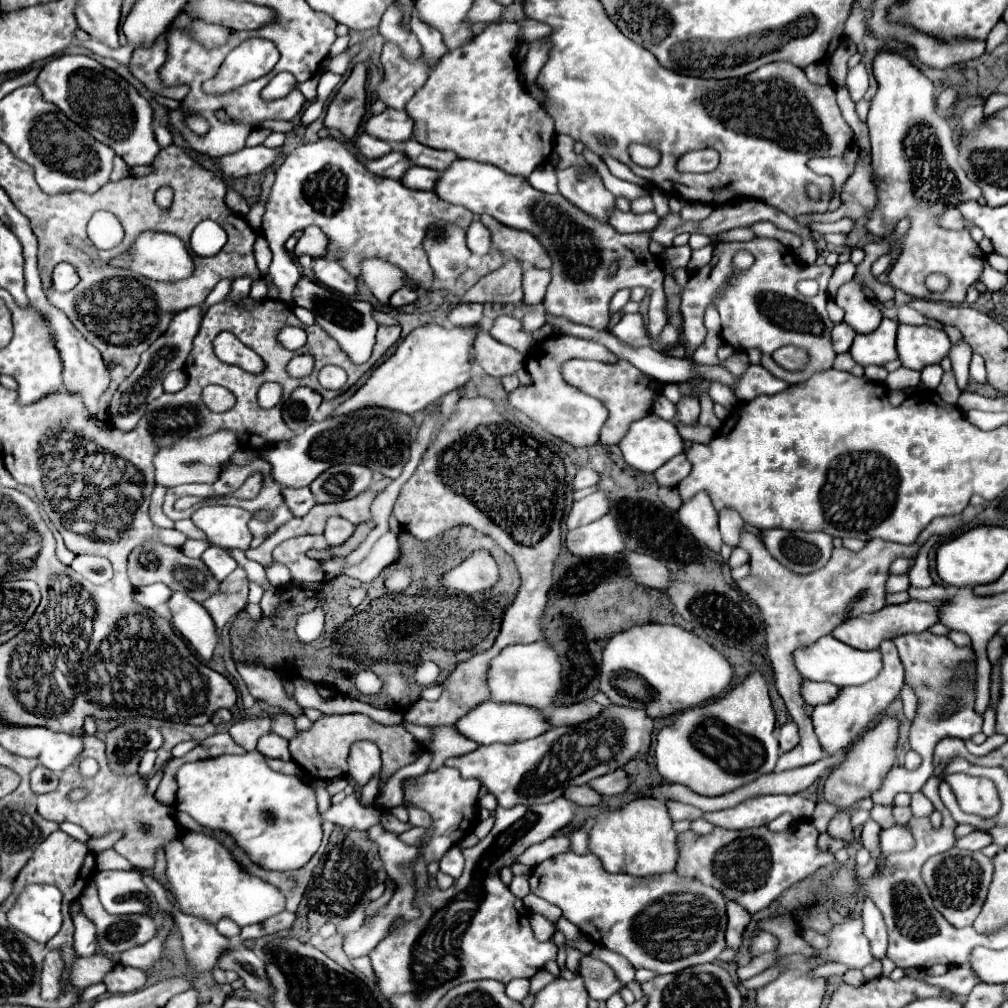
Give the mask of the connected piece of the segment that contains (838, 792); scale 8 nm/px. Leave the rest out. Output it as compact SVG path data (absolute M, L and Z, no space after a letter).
M884 716L872 730L868 730L852 746L852 750L848 750L848 758L844 760L844 764L840 764L834 772L828 774L822 790L824 800L838 806L854 806L860 800L870 798L880 788L886 772L894 766L896 740L898 740L898 720Z

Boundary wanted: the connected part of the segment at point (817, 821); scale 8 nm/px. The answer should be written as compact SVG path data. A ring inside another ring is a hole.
M832 804L820 805L820 808L815 808L811 816L811 822L819 833L824 833L827 830L829 821L837 814L837 809Z

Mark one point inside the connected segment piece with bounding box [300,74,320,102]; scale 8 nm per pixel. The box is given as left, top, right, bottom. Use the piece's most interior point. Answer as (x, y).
(308, 88)

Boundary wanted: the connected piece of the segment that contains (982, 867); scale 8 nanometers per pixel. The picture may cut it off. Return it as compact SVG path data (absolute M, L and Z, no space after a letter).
M950 848L944 854L932 856L922 868L922 880L926 882L936 910L956 928L972 926L986 900L988 886L992 882L992 860L982 852L970 852L960 848Z

